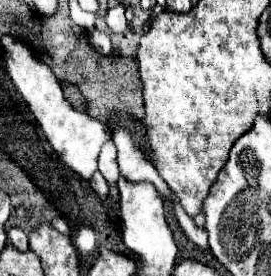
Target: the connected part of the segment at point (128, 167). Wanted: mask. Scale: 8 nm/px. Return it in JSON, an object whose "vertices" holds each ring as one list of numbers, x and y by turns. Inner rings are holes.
{"vertices":[[114,127,112,133,114,145,118,149,118,165,120,165,120,175,124,175,130,181,150,181,158,189,158,193,164,199,170,199,170,189,164,183,164,179,158,175,154,165,144,159,142,151,134,145,132,135,126,127]]}

